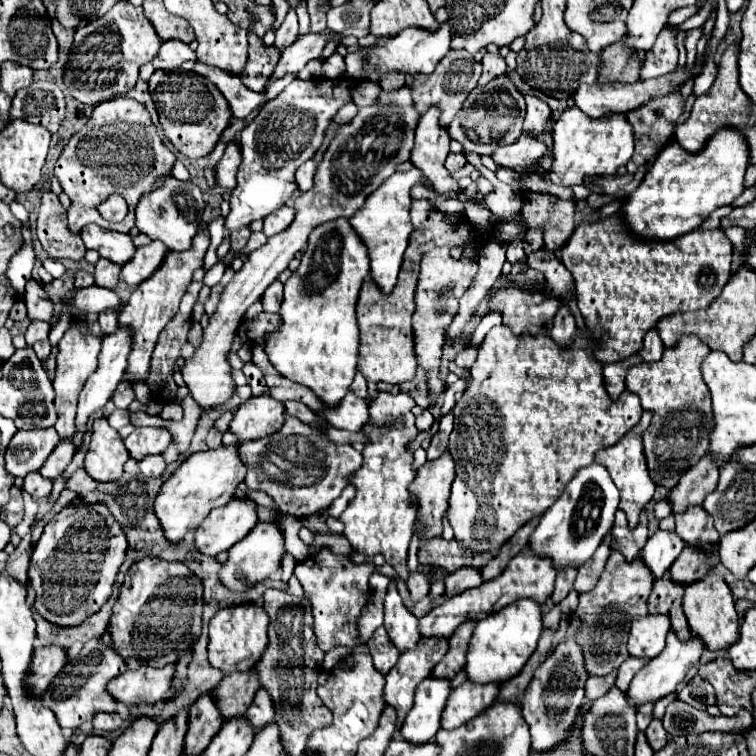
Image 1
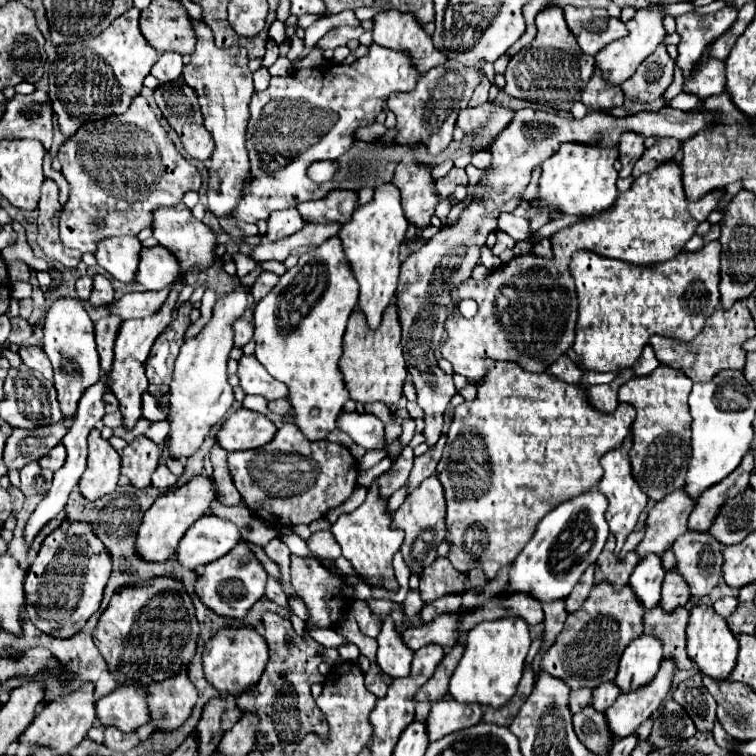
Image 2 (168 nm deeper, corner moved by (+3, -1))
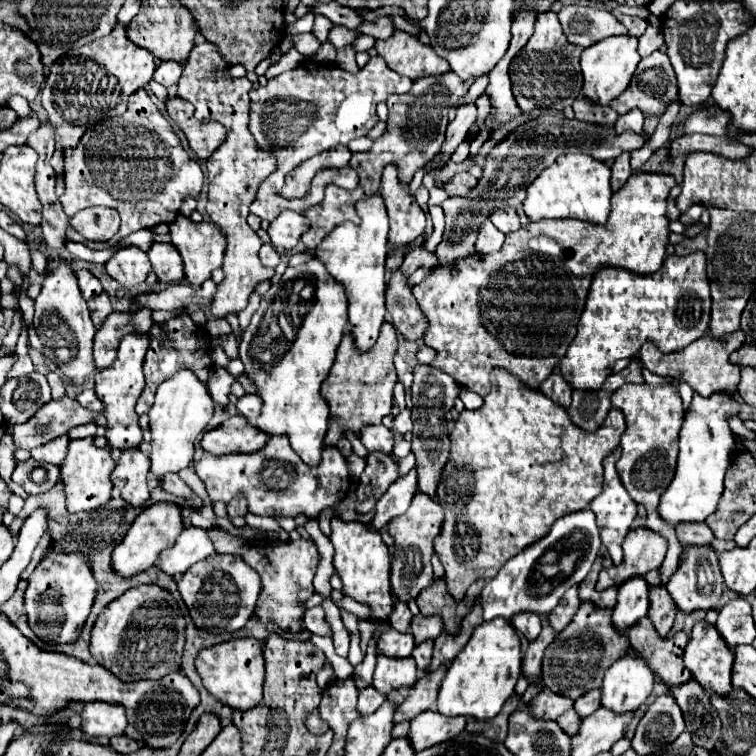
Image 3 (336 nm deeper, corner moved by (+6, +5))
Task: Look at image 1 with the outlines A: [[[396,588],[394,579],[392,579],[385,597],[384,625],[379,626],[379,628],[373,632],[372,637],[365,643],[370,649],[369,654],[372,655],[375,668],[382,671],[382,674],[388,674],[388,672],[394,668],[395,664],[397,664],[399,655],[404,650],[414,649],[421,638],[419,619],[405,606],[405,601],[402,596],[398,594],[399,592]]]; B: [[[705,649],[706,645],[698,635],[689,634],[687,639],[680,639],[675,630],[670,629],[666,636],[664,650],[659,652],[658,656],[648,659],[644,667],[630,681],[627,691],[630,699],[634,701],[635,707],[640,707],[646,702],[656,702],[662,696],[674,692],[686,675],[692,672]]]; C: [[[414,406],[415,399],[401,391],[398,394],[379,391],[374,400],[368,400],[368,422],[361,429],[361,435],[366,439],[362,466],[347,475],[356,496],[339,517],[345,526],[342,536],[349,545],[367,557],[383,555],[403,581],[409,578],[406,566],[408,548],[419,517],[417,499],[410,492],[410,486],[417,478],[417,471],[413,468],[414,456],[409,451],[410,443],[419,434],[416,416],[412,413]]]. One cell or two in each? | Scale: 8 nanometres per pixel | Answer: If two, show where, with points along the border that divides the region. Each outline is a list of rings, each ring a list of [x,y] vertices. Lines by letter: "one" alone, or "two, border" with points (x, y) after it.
A: two, border (384, 625), (383, 627), (389, 639), (401, 652)
B: one
C: one

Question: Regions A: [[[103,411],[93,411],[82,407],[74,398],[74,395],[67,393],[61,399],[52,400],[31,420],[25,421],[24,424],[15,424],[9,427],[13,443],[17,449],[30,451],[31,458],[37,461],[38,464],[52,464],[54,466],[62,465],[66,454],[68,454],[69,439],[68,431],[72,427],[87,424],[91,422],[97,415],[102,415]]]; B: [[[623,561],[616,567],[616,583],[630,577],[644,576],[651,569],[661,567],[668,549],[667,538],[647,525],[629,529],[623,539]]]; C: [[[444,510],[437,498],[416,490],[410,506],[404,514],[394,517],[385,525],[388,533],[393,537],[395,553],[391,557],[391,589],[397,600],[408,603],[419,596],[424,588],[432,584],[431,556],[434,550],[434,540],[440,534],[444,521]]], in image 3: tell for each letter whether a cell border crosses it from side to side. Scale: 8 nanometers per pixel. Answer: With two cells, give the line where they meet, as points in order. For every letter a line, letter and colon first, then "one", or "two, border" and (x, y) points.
A: two, border (66, 435), (56, 436), (30, 451)
B: one
C: one

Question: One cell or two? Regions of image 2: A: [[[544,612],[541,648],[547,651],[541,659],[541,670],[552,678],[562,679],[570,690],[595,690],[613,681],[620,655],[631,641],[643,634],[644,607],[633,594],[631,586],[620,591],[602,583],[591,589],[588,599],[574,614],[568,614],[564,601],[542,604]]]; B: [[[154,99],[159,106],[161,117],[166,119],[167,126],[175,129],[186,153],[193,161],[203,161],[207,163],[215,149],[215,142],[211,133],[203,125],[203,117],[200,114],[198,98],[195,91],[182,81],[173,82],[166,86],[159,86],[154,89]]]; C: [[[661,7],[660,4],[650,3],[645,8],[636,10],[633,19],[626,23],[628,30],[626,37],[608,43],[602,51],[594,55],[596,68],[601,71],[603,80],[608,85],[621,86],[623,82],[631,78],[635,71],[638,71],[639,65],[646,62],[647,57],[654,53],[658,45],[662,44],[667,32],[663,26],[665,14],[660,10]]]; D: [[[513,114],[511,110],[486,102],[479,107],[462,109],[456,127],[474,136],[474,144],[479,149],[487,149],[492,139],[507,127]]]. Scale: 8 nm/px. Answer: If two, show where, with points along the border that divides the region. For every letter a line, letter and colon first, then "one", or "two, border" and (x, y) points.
A: two, border (568, 614), (556, 639), (547, 650)
B: one
C: one
D: one

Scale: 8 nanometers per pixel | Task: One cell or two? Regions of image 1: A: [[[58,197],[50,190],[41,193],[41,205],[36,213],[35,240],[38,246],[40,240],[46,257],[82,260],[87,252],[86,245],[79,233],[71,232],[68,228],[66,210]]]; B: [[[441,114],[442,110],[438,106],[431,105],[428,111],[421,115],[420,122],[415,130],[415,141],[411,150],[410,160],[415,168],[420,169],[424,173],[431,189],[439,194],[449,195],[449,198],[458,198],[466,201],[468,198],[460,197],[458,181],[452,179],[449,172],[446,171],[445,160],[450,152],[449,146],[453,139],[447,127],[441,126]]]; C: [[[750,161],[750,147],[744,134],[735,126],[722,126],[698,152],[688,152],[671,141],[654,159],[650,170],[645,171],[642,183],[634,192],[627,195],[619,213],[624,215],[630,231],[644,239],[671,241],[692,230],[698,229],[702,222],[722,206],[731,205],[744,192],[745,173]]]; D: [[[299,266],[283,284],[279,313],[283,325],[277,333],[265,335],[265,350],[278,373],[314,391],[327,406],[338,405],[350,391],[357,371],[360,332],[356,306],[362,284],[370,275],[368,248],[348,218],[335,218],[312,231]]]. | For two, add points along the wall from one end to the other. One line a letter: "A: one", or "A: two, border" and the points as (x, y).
A: one
B: one
C: one
D: one

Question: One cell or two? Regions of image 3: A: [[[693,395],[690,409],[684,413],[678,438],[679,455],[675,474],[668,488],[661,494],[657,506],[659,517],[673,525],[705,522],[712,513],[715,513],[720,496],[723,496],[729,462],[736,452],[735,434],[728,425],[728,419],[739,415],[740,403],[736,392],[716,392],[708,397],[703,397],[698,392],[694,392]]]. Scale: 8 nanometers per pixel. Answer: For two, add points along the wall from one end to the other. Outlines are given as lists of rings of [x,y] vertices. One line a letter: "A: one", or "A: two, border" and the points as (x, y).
A: one

